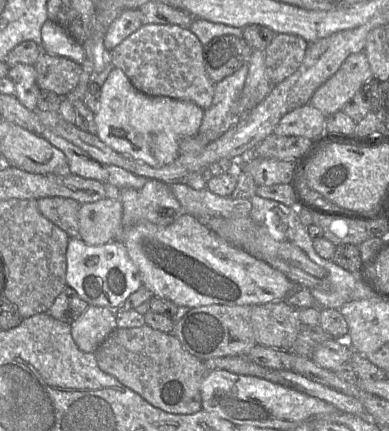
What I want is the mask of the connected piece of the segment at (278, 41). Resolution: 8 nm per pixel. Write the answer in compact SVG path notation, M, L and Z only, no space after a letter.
M275 34L264 49L266 74L271 84L279 84L298 69L307 46L308 42L298 35Z

